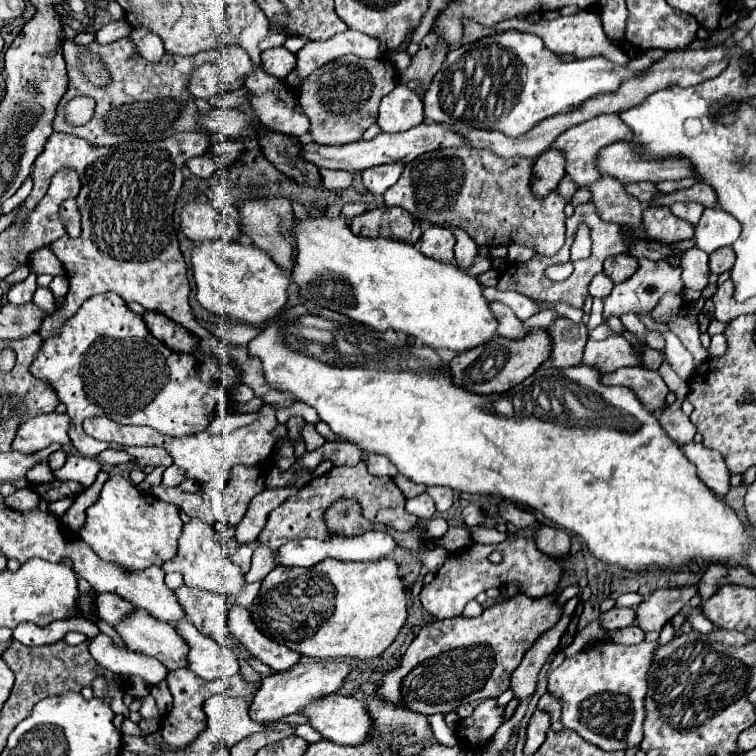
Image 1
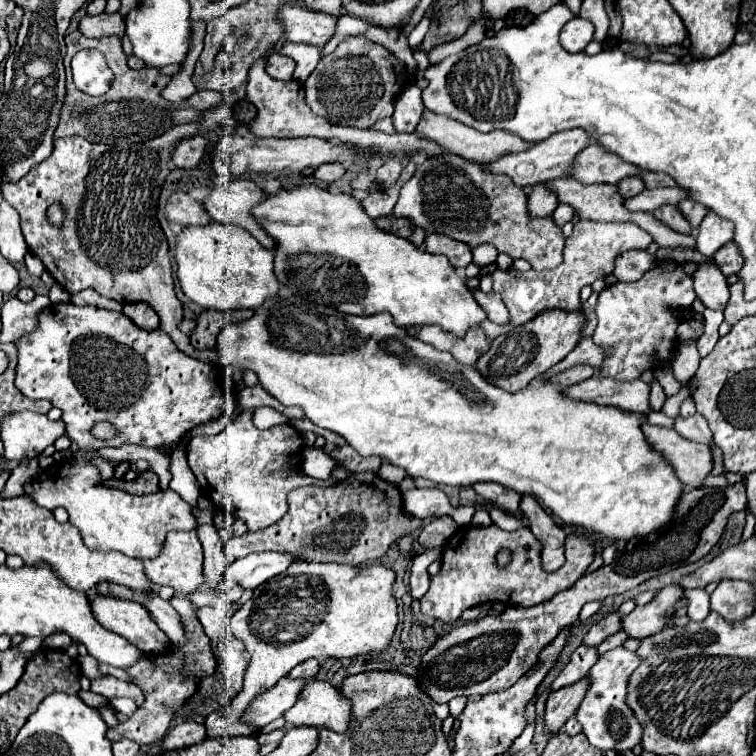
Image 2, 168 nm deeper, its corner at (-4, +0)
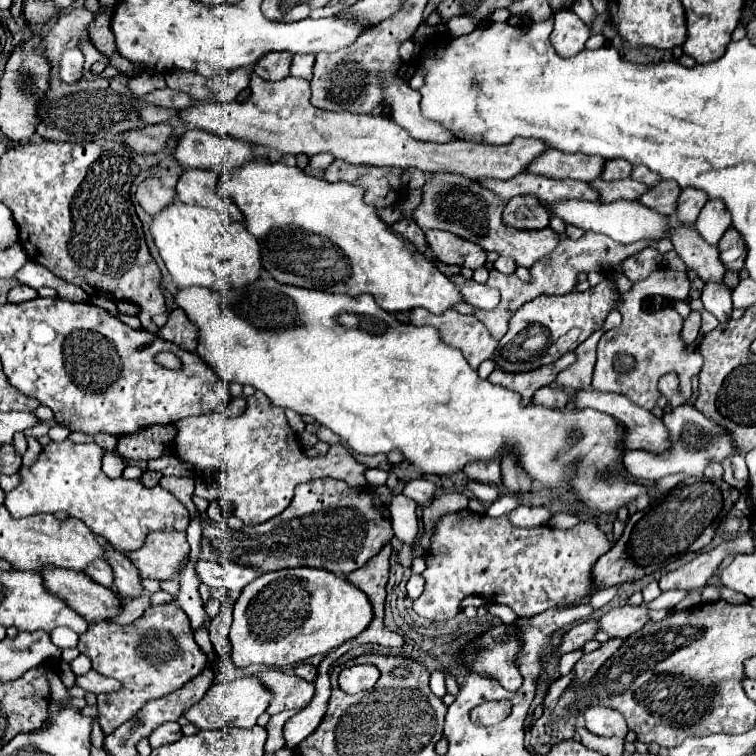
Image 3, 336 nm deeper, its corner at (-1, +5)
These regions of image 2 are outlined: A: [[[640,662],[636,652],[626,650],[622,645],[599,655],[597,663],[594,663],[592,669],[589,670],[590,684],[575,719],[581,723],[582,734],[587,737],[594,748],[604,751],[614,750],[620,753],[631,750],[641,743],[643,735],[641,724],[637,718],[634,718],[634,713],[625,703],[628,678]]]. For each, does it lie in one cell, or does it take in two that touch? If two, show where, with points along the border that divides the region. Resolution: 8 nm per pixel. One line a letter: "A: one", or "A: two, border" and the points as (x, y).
A: one

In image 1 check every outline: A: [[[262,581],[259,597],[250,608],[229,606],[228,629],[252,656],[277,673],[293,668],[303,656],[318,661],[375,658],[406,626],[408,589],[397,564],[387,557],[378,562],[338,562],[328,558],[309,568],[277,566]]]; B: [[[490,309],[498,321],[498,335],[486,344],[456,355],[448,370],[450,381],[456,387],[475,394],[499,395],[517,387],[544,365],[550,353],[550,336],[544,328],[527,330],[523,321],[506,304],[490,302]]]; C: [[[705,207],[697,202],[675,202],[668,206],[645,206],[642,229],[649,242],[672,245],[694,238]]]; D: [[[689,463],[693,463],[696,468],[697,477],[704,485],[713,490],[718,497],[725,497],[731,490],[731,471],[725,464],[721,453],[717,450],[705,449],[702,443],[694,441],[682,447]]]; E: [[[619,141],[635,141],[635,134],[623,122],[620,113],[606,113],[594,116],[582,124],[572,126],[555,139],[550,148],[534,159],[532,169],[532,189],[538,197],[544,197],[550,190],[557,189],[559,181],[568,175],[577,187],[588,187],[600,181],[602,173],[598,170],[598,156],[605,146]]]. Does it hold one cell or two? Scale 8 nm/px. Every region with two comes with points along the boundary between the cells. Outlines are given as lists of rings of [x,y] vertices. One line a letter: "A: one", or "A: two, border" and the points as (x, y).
A: two, border (248, 608), (252, 620), (264, 633), (302, 656)
B: two, border (529, 330), (526, 336), (520, 340), (510, 340), (500, 334), (498, 335)
C: two, border (670, 207), (678, 217), (695, 225)
D: one
E: two, border (550, 147), (558, 148), (564, 155), (564, 172), (566, 174)

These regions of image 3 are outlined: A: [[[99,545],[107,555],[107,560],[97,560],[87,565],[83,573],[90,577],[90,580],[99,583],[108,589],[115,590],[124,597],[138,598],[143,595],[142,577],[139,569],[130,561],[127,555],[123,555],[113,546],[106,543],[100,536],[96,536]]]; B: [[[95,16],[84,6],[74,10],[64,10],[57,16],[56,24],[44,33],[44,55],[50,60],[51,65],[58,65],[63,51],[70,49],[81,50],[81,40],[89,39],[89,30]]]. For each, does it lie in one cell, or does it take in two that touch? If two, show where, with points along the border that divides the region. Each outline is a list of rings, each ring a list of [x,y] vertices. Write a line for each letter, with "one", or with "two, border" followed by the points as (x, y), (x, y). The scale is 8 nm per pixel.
A: two, border (107, 560), (113, 572), (113, 585), (115, 589)
B: one

